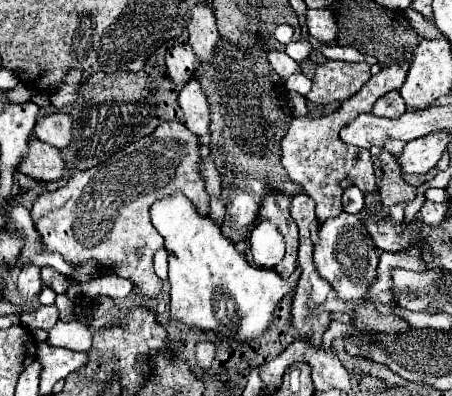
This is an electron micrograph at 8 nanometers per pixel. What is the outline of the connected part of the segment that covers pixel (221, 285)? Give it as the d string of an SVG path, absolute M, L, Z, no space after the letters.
M210 156L202 158L202 176L212 200L210 216L198 214L196 206L180 190L154 202L150 208L150 220L160 236L164 236L164 248L168 252L172 318L206 332L214 330L218 336L234 336L236 332L242 338L258 338L270 324L276 272L250 266L234 248L232 240L222 234L220 226L226 210L220 198L220 174Z

